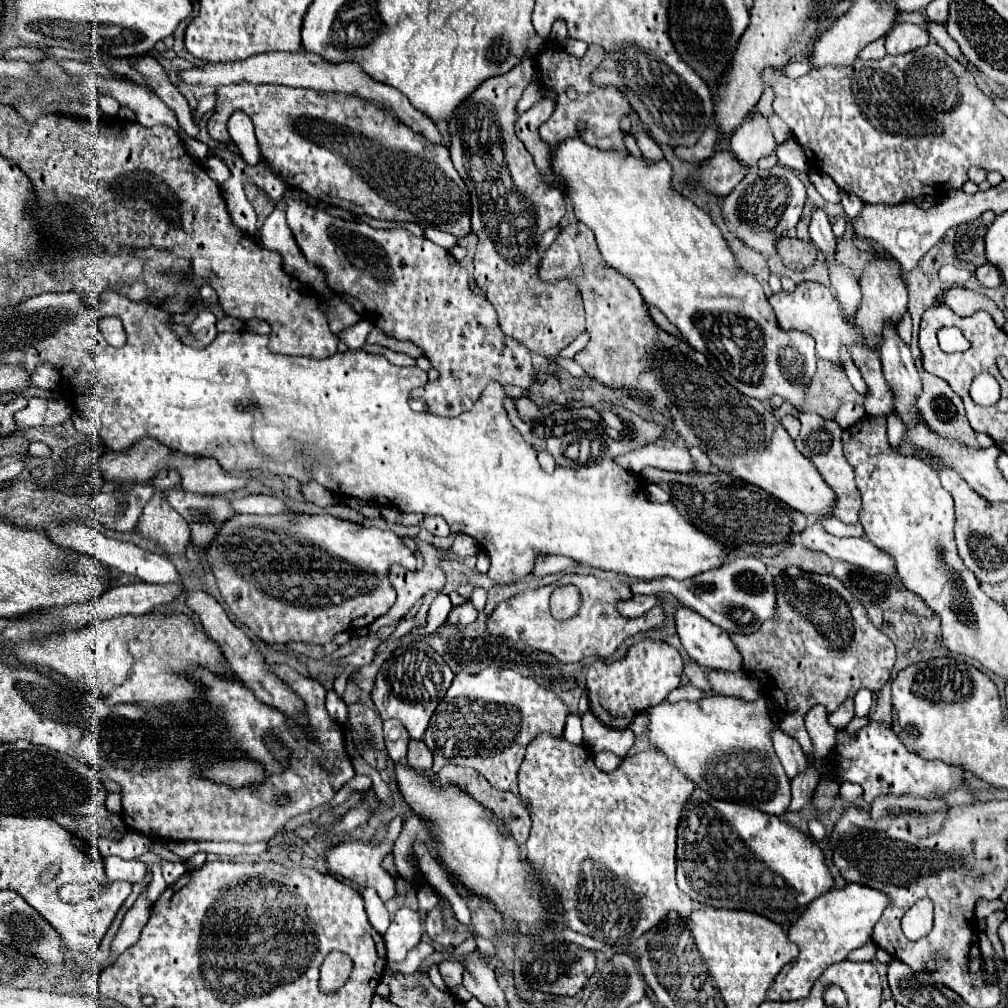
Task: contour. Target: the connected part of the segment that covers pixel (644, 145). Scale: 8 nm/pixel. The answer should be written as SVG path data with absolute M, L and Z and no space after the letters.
M639 132L639 134L635 136L635 140L637 140L637 146L639 146L639 150L641 150L641 154L643 154L645 160L649 160L649 162L659 162L659 160L665 158L665 156L663 156L663 150L651 140L651 136L649 136L647 132Z

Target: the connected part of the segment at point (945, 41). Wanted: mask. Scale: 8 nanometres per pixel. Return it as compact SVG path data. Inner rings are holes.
M929 26L929 34L931 34L931 38L933 38L941 48L945 48L951 56L959 58L959 62L963 62L963 64L967 66L967 60L963 58L963 54L961 54L961 50L957 48L955 40L951 40L951 36L947 34L945 26Z

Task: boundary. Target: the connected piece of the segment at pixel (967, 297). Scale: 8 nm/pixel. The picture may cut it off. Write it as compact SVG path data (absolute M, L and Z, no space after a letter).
M949 288L945 294L943 294L943 302L945 306L949 306L957 316L969 316L973 314L975 310L985 310L993 316L993 322L1003 328L1005 326L1005 316L1003 312L995 306L995 302L991 302L987 296L983 294L977 294L977 292L971 292L971 290L965 290L965 288Z

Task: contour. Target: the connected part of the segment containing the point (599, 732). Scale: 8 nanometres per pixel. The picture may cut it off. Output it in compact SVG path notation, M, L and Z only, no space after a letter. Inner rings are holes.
M589 710L581 716L581 720L583 720L583 742L593 754L607 750L625 758L635 744L635 734L631 728L625 730L609 728L603 722L599 722L599 718Z

